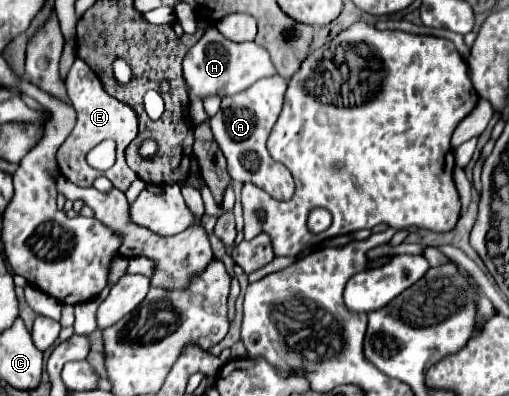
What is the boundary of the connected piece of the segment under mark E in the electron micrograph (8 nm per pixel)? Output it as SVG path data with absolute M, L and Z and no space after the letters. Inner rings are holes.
M76 57L68 77L66 77L66 91L68 91L68 97L72 101L72 107L76 109L78 113L78 121L76 121L76 127L74 131L68 135L68 139L62 143L62 147L58 149L58 167L60 167L60 173L80 185L80 187L92 187L94 179L96 177L108 177L116 189L120 191L126 191L130 187L132 181L136 181L136 173L126 165L126 159L124 159L124 149L130 145L130 141L138 135L138 119L136 119L136 113L132 111L132 107L128 107L126 103L122 101L116 101L114 97L110 97L100 79L96 77L96 73L92 73L92 69L86 65L86 61L80 61L80 57ZM104 139L114 139L116 141L116 149L118 149L118 157L116 157L116 163L108 169L108 171L98 171L98 169L92 169L88 163L86 163L86 155L90 149L94 149L98 143L102 143Z

